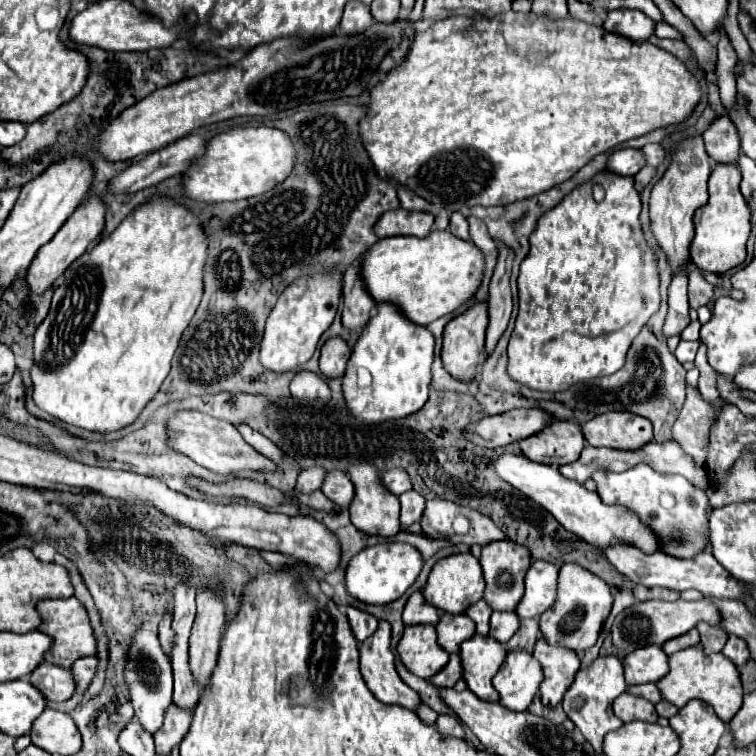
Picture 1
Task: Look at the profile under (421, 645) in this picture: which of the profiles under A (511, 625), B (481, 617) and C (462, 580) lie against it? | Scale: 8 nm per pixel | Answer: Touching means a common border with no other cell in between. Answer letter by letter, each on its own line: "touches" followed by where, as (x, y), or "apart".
A: apart
B: apart
C: apart

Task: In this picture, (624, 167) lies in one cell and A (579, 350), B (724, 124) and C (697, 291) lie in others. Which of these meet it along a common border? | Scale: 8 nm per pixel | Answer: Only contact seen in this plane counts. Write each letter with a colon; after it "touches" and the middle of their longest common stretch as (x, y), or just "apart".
A: touches (618, 173)
B: apart
C: apart

